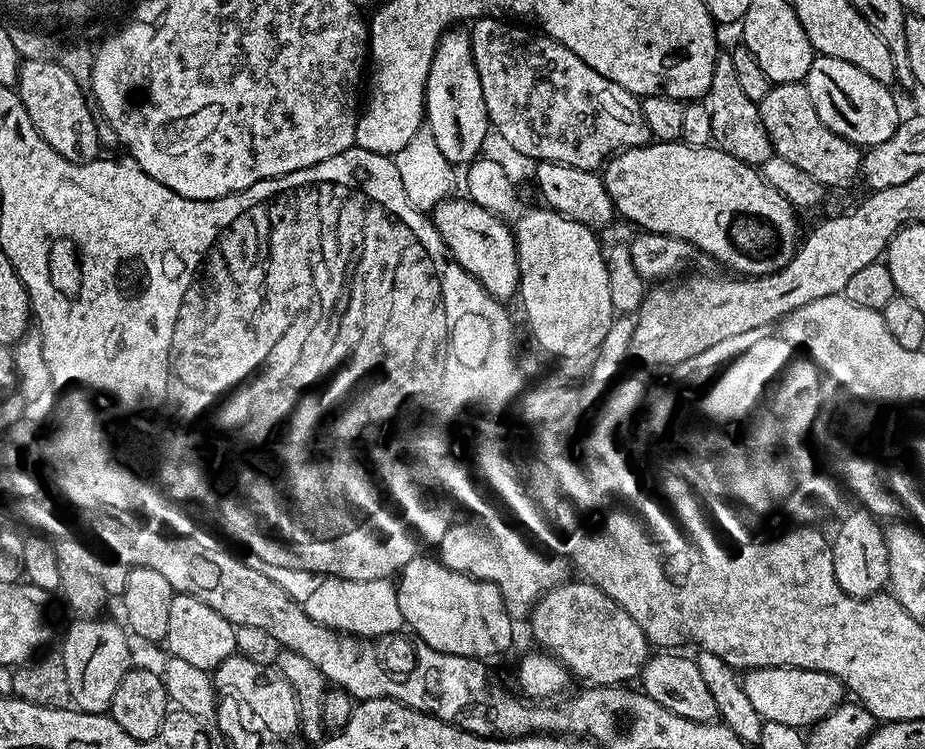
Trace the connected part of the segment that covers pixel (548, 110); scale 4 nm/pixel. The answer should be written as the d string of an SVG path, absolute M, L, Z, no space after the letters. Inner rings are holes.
M485 14L471 25L472 57L476 63L478 78L482 82L482 98L486 102L489 125L494 129L495 135L497 132L514 151L521 152L524 156L529 156L532 162L548 161L550 163L562 163L566 166L578 167L590 172L599 169L605 163L606 158L611 157L613 154L625 148L639 145L645 139L643 136L646 136L646 127L641 112L641 101L637 98L635 100L632 96L627 96L624 93L626 91L625 85L610 82L605 76L598 74L598 70L594 70L589 64L582 62L582 58L578 58L578 54L571 52L559 40L554 40L547 34L531 36L530 33L523 32L522 29L515 28L512 24L503 24L500 20L503 19L497 18L492 14Z

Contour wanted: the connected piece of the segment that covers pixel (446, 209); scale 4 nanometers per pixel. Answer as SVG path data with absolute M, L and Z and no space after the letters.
M471 199L441 201L430 212L445 246L461 266L472 275L487 292L501 302L517 295L520 286L520 263L516 257L516 237L503 219L495 212L478 206Z

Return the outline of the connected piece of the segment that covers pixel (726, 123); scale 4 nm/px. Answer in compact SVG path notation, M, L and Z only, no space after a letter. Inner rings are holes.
M717 55L712 67L712 77L706 85L706 103L710 110L710 130L712 144L730 154L733 161L759 166L766 162L766 158L774 155L771 138L767 134L766 126L760 117L760 105L748 97L744 84L740 81L740 72L730 57Z

